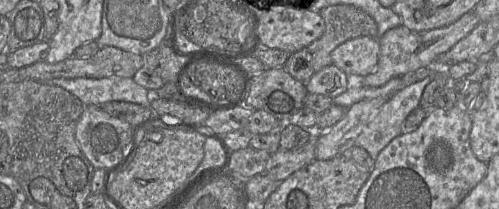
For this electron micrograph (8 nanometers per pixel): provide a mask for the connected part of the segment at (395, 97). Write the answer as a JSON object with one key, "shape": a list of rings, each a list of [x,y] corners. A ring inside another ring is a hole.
{"shape":[[[428,76],[393,94],[358,136],[356,146],[365,149],[375,161],[379,153],[403,133],[407,116],[420,106],[423,91],[432,78]]]}

